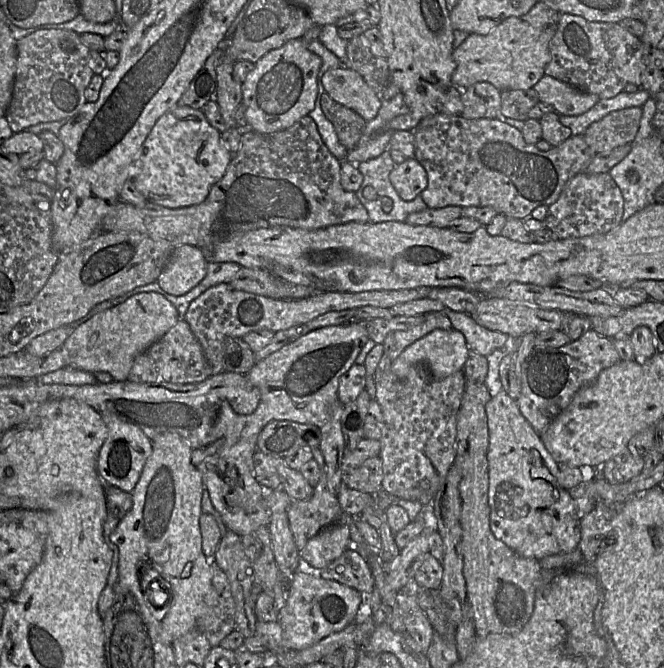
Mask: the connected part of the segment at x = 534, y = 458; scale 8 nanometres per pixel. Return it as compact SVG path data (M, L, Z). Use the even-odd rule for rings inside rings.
M502 389L486 404L489 431L487 452L489 474L490 529L493 535L503 541L518 555L541 560L542 558L569 553L580 542L580 520L577 517L576 502L569 490L558 481L559 465L541 440L540 434L523 416L516 400Z

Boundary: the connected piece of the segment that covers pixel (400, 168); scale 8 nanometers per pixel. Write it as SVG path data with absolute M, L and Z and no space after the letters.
M414 157L396 165L389 179L399 197L404 201L415 199L428 183L426 170Z

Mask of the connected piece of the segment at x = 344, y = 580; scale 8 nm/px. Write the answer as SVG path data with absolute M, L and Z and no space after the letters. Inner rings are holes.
M351 546L345 552L335 559L333 562L331 562L327 567L321 569L321 570L311 570L311 571L317 571L320 576L326 580L333 580L336 582L339 582L343 585L349 586L351 588L354 588L355 590L361 592L361 593L367 593L370 595L375 587L375 580L373 578L371 569L365 559L365 557L360 553L358 549L356 549L354 546Z

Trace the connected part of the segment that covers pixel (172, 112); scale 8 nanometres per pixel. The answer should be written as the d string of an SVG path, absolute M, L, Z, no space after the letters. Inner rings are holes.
M176 105L156 121L145 139L132 182L147 202L173 209L193 206L205 200L212 186L223 177L231 159L231 152L221 141L221 133L209 123L202 109Z

